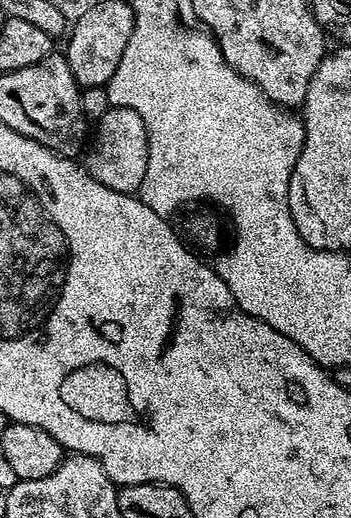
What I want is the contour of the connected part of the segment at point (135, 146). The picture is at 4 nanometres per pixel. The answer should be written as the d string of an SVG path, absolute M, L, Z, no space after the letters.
M112 105L96 121L95 138L85 161L86 169L108 189L136 193L143 185L149 161L149 136L146 124L135 110Z

